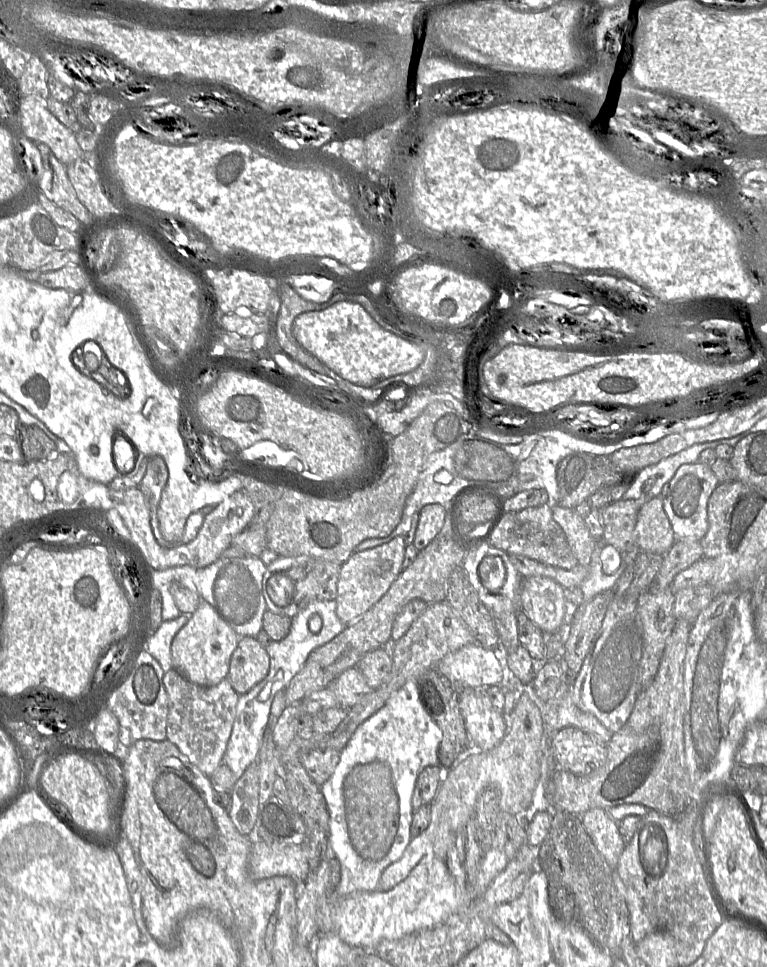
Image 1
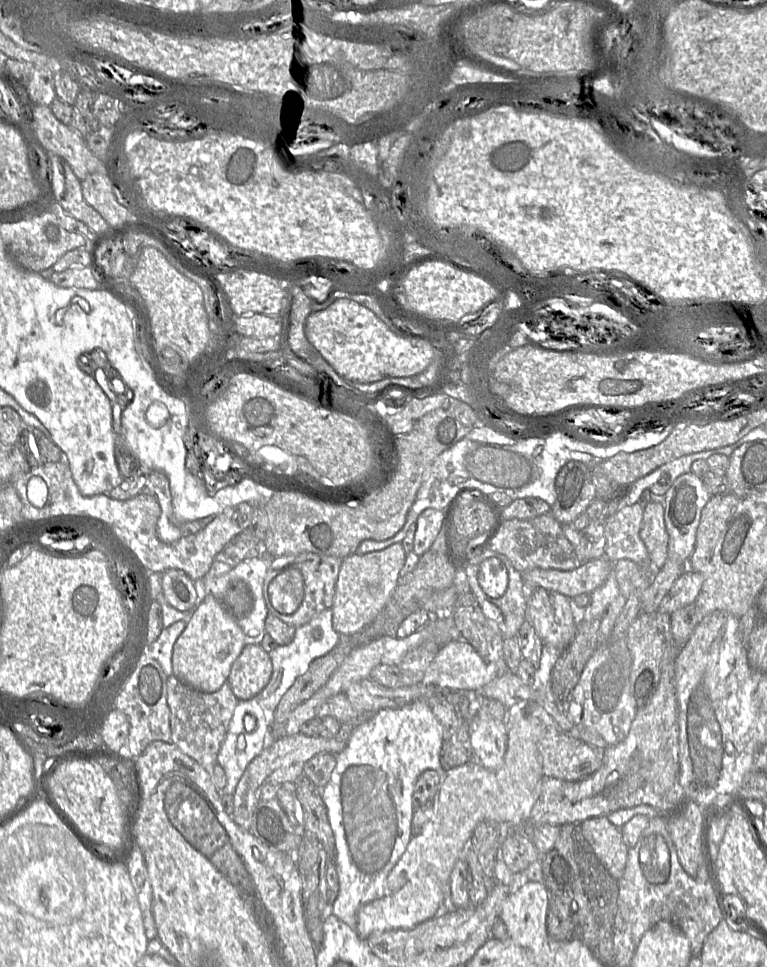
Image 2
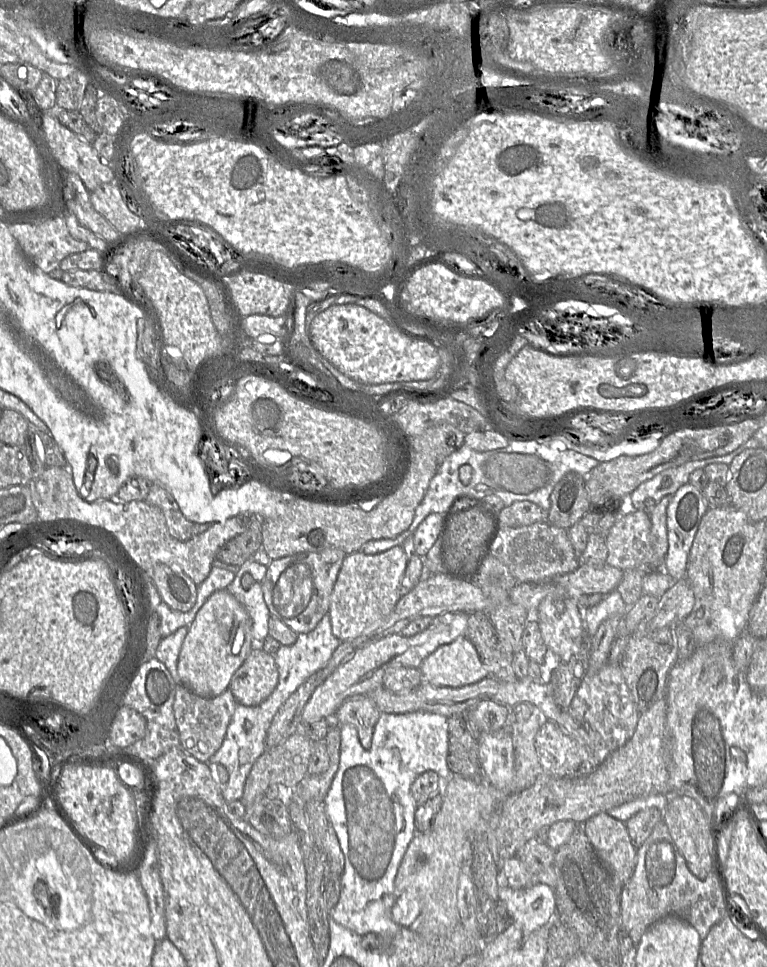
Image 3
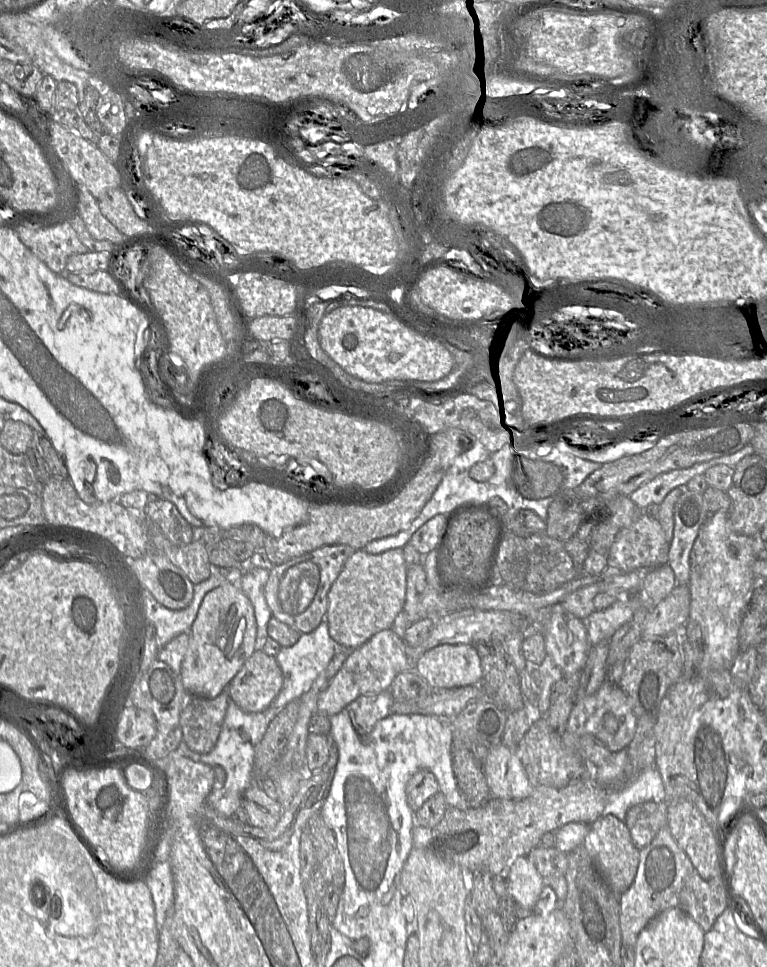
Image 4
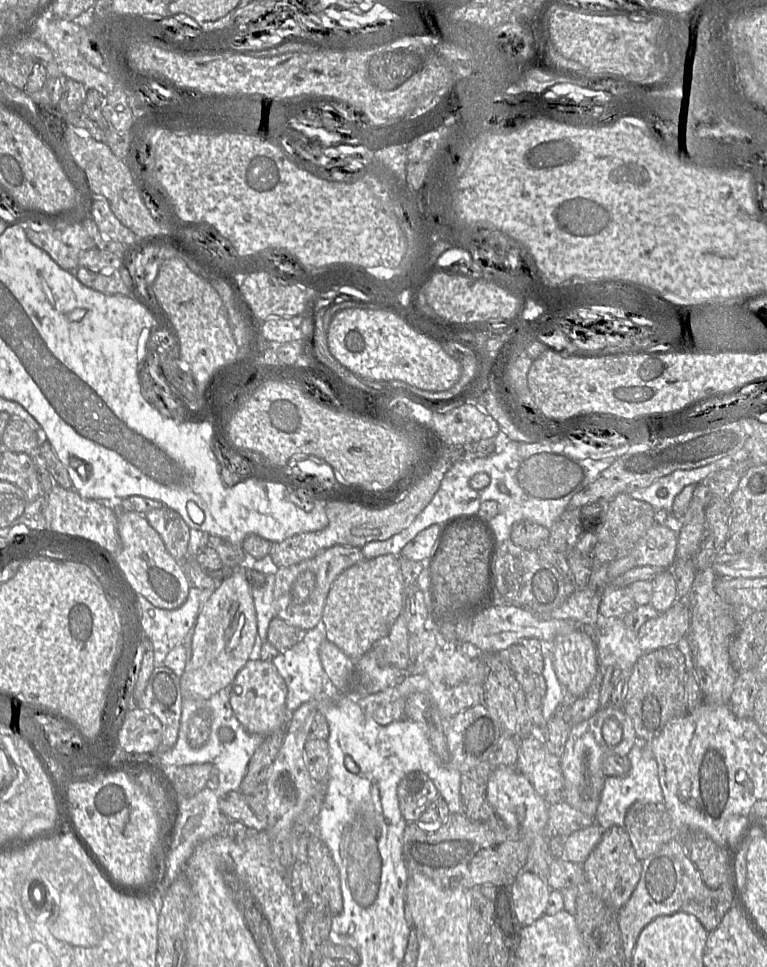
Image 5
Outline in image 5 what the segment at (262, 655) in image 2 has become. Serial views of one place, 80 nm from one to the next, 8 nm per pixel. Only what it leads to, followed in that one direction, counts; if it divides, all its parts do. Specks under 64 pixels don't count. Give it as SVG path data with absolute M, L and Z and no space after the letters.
M249 659L231 683L230 705L247 732L267 736L276 731L286 731L291 714L286 708L286 696L286 683L273 662Z

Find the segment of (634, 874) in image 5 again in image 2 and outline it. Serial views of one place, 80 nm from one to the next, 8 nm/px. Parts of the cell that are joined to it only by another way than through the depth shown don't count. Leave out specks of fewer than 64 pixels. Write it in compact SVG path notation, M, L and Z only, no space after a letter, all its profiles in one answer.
M596 816L584 820L581 830L609 873L615 879L620 879L625 870L629 850L623 841L620 828L612 824L607 816Z

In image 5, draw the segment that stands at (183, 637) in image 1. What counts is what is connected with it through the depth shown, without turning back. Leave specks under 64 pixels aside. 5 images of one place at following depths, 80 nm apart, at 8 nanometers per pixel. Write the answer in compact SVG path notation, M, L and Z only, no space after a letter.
M240 564L240 567L222 580L221 584L200 608L194 623L192 655L187 660L184 673L180 676L182 700L183 695L187 694L187 690L203 699L209 699L219 690L230 685L236 674L249 660L255 639L258 636L257 618L250 585L244 576L244 564Z

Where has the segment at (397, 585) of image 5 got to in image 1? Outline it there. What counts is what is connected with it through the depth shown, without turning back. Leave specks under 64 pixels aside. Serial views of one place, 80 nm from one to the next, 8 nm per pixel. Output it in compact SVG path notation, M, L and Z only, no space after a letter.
M398 536L386 544L353 553L341 565L335 599L337 603L336 613L346 626L360 619L389 590L401 573L405 549L403 537Z

